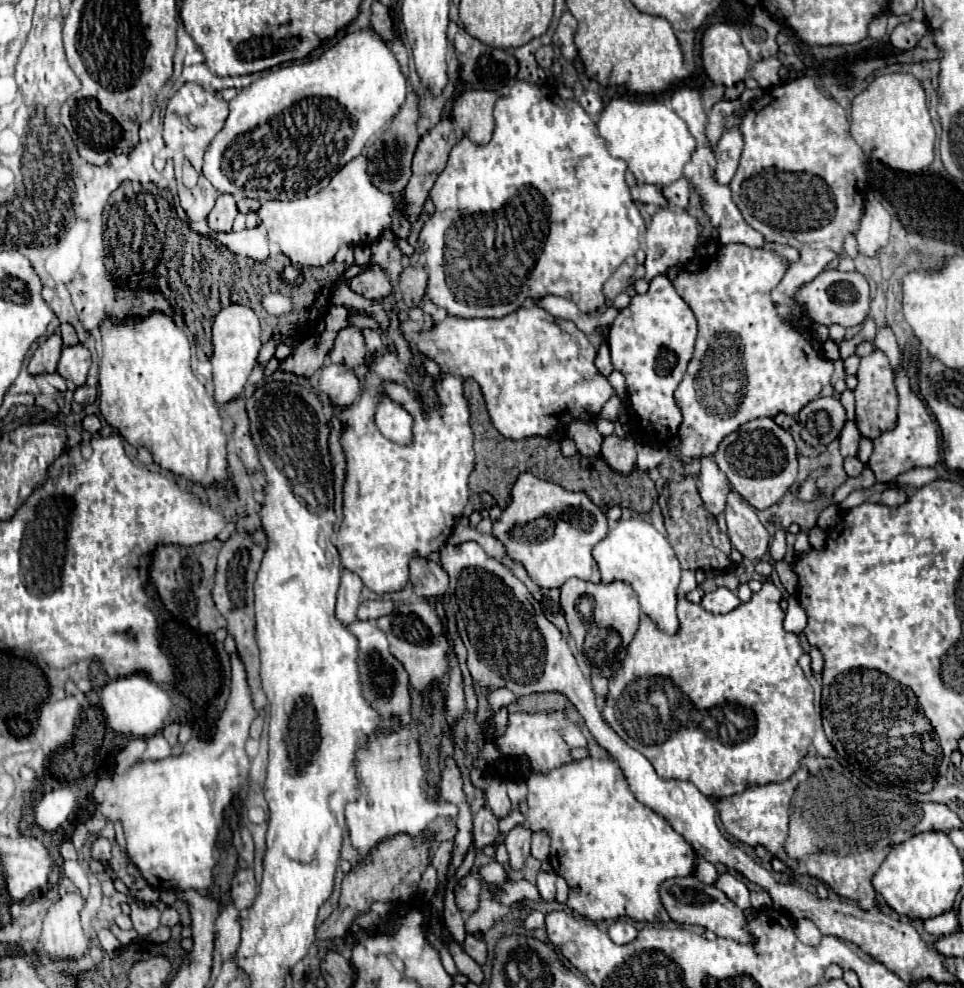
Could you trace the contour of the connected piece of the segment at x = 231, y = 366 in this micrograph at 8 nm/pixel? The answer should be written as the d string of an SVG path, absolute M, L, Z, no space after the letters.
M232 303L214 317L212 365L214 365L214 391L216 391L214 397L218 403L228 403L242 393L250 371L258 365L258 351L262 348L260 332L259 321L254 311L243 305Z

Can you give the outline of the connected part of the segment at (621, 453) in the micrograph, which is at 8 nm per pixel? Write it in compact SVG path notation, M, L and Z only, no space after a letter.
M616 435L604 437L602 457L614 471L622 475L628 475L630 471L636 469L636 449L634 449L634 443L628 439L622 439Z

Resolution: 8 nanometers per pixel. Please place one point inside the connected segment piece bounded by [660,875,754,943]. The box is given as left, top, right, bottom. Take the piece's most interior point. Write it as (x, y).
(689, 902)

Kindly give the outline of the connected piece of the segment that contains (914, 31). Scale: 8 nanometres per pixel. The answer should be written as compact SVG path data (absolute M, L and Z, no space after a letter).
M906 21L896 25L896 29L890 35L890 41L896 49L900 51L908 51L914 49L916 43L922 39L922 35L926 33L926 25L918 23L918 21Z

